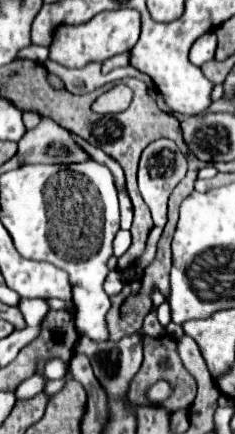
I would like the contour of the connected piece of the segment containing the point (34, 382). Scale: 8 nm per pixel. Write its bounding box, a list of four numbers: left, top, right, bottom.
[17,375,45,399]

